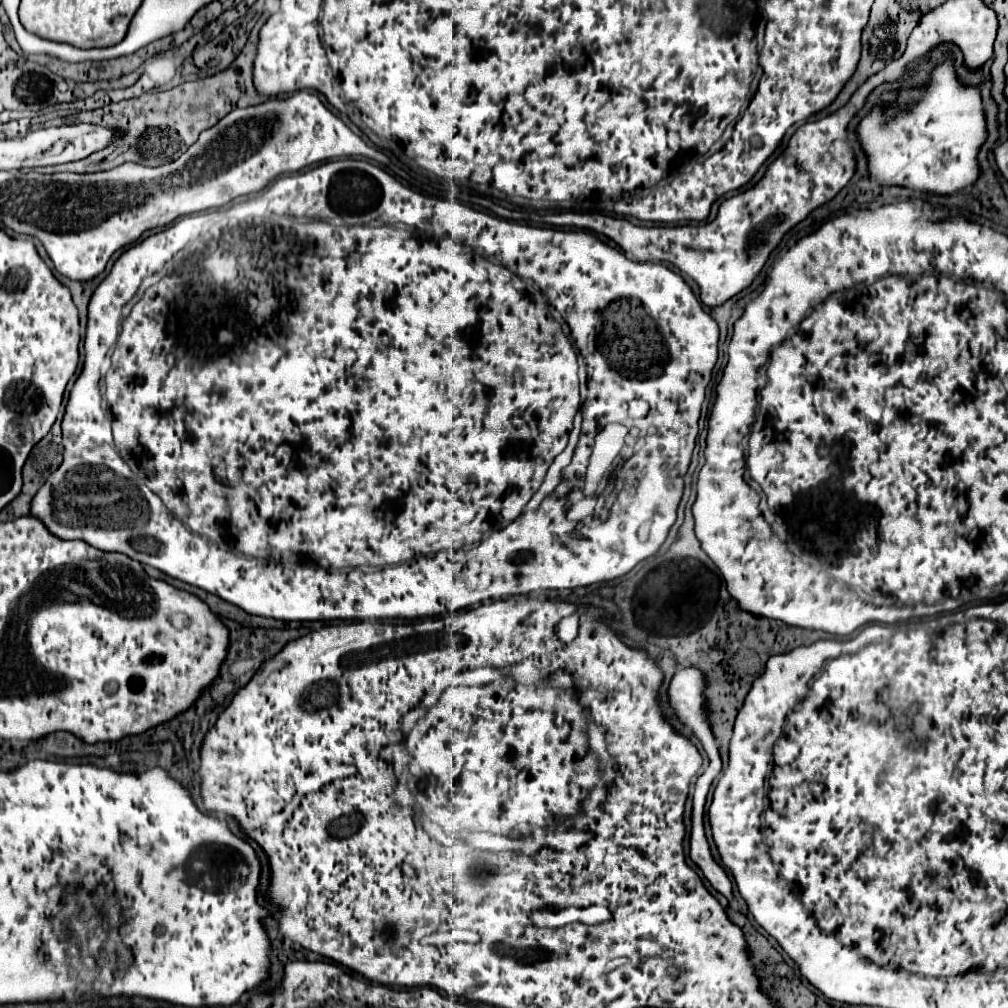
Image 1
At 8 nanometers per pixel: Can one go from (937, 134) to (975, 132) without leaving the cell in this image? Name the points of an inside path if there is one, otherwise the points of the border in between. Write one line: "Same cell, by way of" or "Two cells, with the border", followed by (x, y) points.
Same cell, by way of (956, 127)

